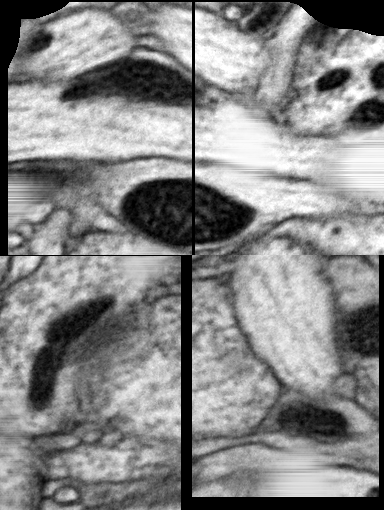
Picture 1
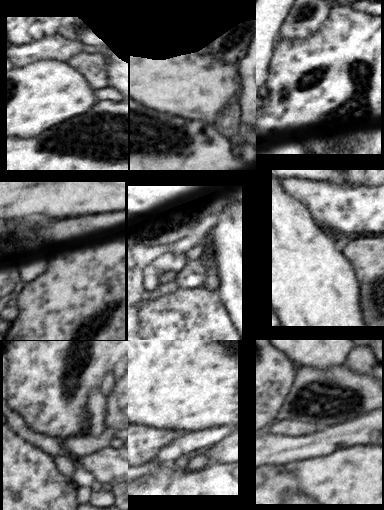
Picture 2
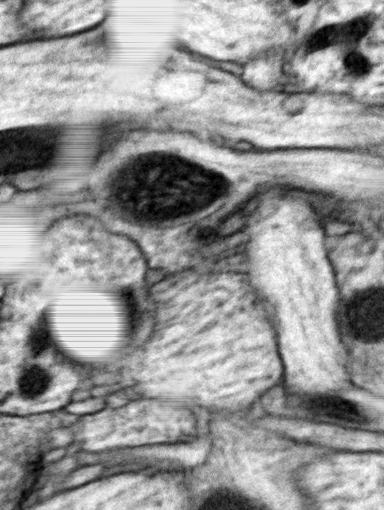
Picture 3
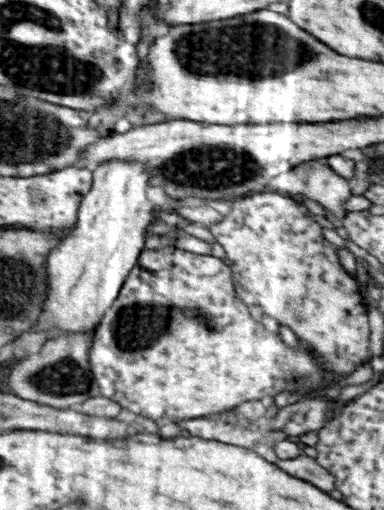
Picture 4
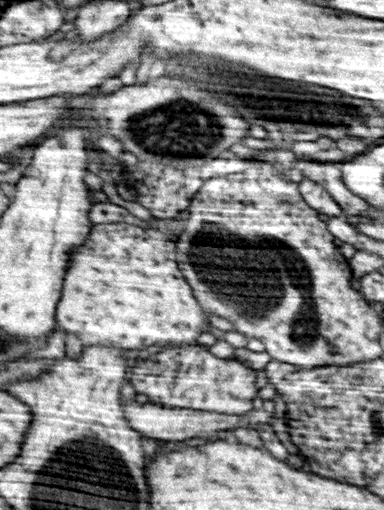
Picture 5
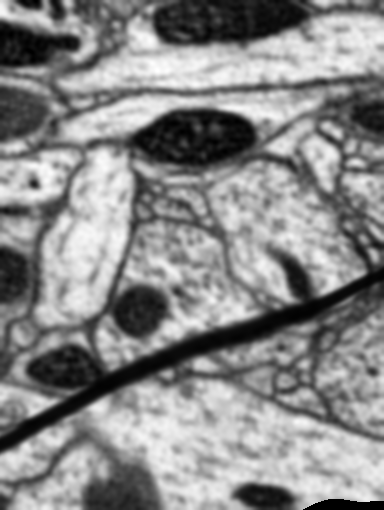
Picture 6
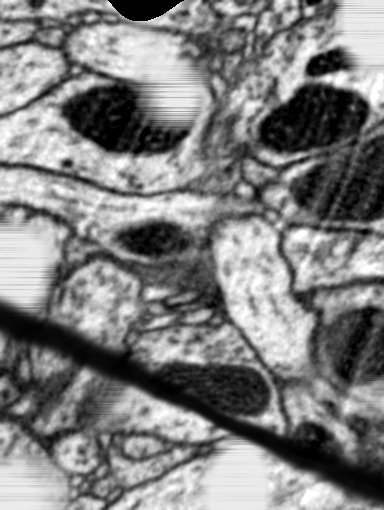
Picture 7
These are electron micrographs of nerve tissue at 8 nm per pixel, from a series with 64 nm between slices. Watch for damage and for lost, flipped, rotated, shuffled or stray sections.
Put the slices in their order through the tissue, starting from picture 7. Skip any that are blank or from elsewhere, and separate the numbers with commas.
7, 4, 6, 2, 1, 3, 5

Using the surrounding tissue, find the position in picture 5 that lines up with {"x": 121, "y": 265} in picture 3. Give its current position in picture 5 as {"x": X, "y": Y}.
{"x": 212, "y": 204}

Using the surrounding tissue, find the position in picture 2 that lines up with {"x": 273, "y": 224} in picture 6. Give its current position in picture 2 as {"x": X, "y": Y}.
{"x": 90, "y": 298}

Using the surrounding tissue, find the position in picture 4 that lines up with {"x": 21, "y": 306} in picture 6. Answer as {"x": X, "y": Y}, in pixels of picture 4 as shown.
{"x": 18, "y": 320}

